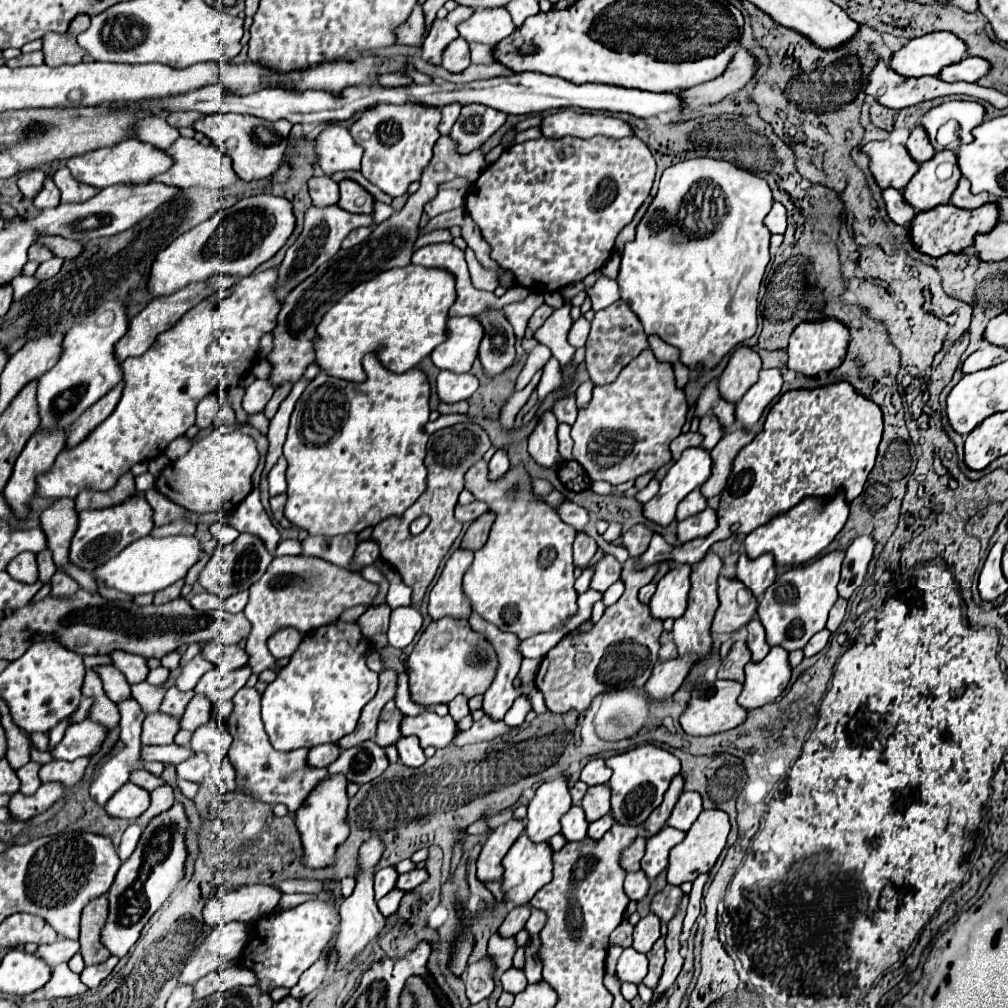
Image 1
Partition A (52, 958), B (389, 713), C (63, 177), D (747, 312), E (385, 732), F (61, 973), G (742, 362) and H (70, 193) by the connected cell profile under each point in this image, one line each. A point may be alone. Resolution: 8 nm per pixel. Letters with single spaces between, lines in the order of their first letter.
A
B E
C H
D
F
G

